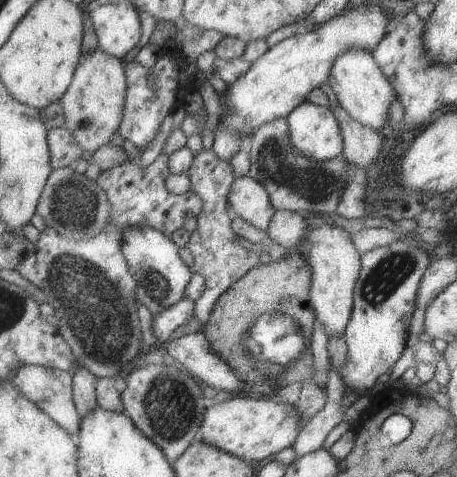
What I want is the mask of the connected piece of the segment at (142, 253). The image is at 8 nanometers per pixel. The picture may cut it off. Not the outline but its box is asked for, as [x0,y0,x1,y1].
[120,226,191,317]

